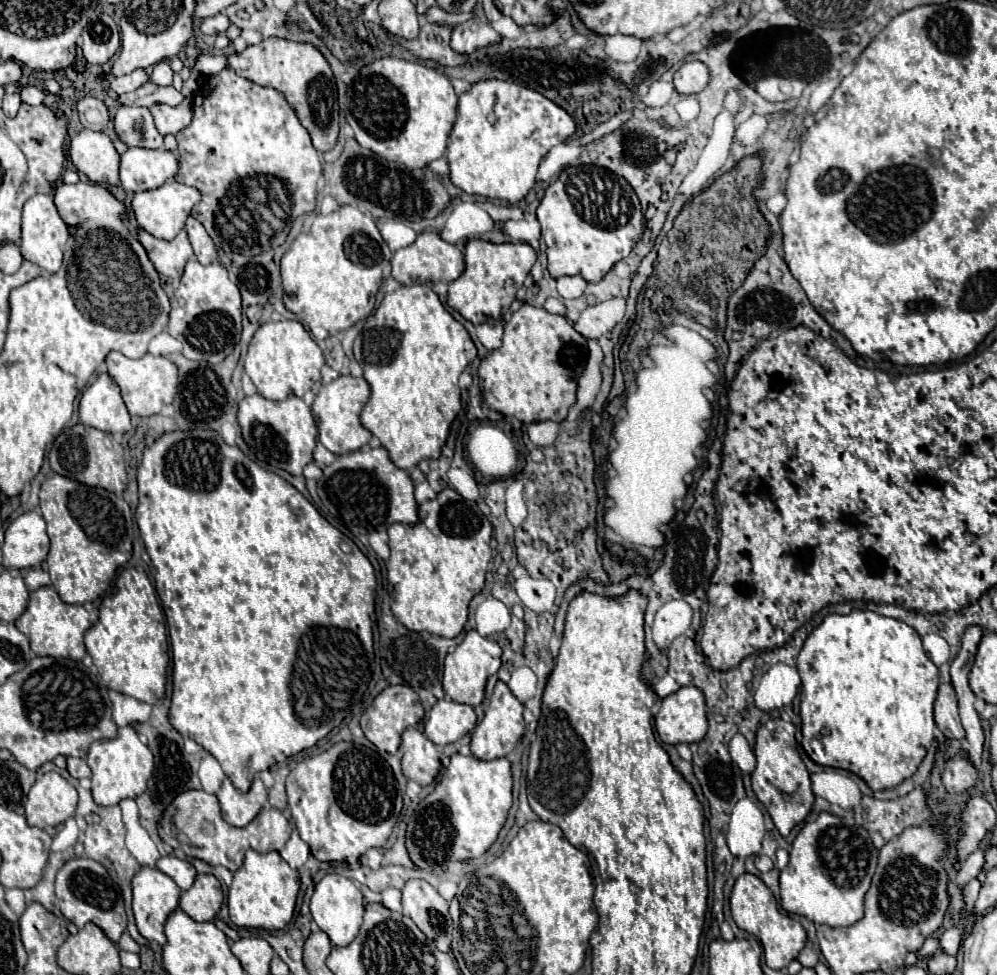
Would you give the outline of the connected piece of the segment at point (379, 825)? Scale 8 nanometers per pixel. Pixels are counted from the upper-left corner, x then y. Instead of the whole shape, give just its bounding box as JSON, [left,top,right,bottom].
[286,742,402,866]

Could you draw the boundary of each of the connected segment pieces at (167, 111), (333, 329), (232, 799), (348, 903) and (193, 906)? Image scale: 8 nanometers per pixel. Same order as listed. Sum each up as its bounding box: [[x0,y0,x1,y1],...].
[[150,98,192,134],[282,206,392,340],[218,778,268,826],[310,874,364,946],[180,874,224,922]]

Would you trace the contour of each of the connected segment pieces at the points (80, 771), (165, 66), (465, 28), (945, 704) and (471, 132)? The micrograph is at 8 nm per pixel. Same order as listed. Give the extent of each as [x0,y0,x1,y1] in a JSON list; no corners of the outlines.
[[68,758,90,778],[150,60,174,86],[450,16,502,54],[934,684,966,740],[448,80,576,204]]

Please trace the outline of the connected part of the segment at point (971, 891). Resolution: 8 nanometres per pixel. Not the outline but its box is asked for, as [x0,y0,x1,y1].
[962,879,981,914]

